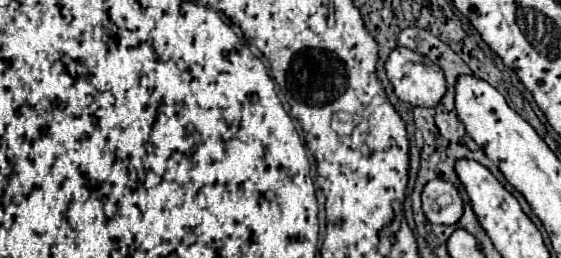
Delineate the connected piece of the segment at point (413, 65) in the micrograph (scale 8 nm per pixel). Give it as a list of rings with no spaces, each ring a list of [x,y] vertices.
[[[396,47],[388,55],[384,69],[386,69],[386,77],[390,79],[390,83],[394,87],[396,97],[412,107],[434,107],[442,99],[442,93],[446,93],[446,81],[444,81],[442,69],[438,65],[434,65],[430,59],[422,57],[420,53],[414,53],[412,49]]]

